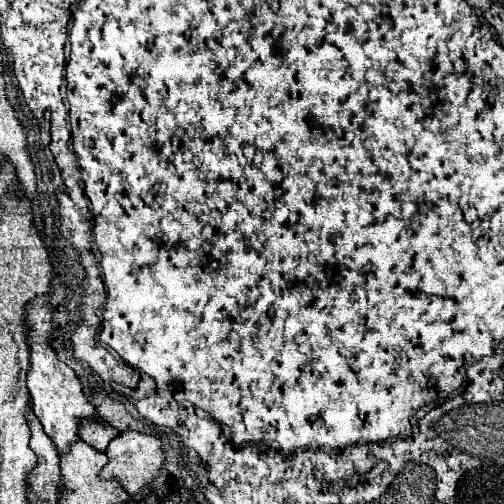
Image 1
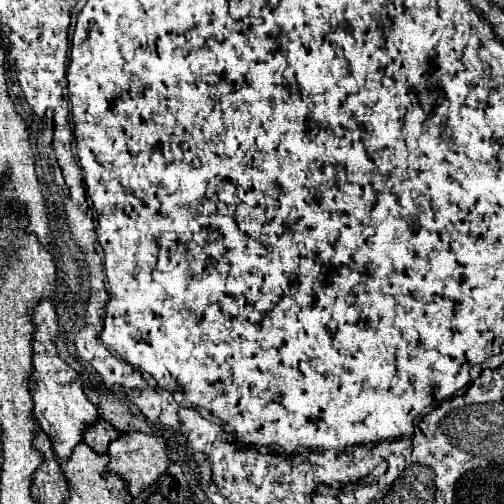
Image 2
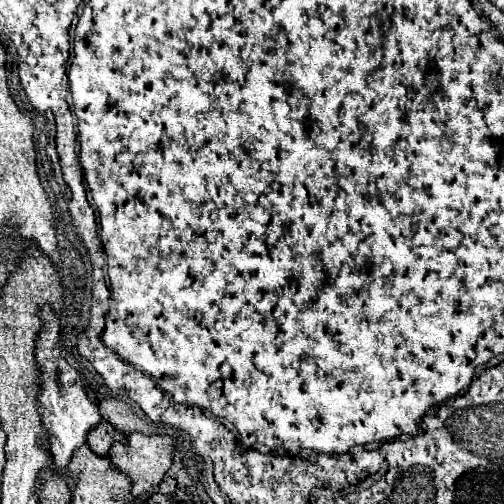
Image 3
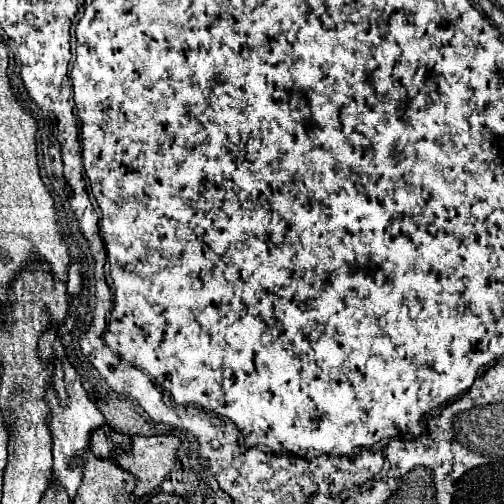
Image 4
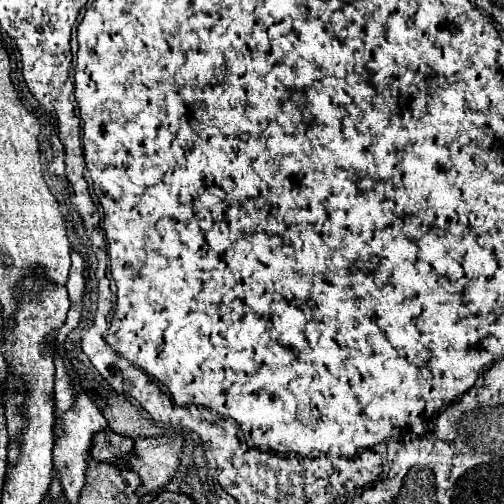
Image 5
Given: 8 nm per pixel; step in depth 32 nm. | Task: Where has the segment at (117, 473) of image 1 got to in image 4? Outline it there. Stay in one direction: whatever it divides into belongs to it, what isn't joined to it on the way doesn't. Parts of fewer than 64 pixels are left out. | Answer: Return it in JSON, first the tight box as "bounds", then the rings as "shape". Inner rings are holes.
{"bounds":[112,436,180,496],"shape":[[[132,436],[130,450],[116,448],[112,460],[136,478],[134,496],[144,496],[160,488],[176,464],[180,440],[176,436]]]}

